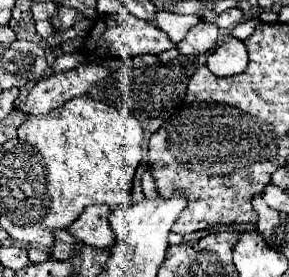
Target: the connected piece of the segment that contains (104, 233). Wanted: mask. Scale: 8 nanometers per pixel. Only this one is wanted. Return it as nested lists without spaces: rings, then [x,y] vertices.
[[[87,206],[85,212],[69,226],[65,228],[71,236],[77,236],[83,244],[97,246],[97,248],[111,248],[115,242],[113,230],[107,222],[111,208],[109,206]]]

